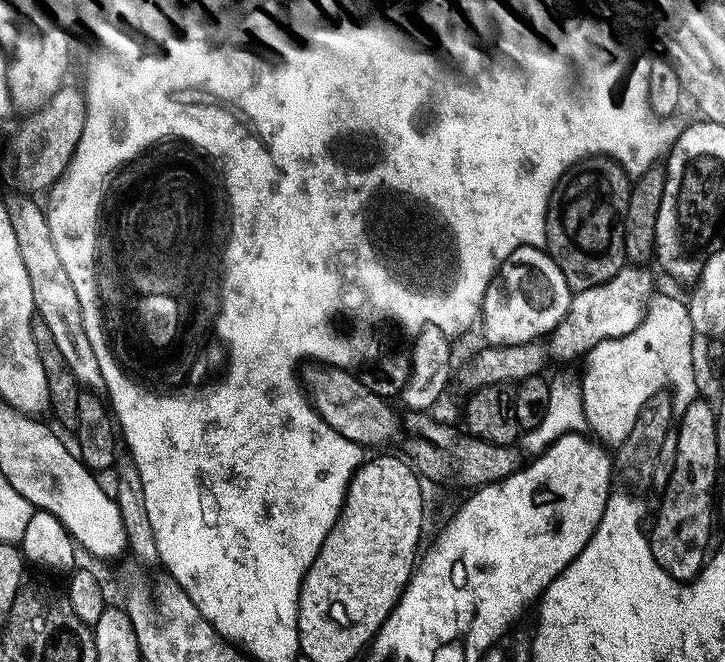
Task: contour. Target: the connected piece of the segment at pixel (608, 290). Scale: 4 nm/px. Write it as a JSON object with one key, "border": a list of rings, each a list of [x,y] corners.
{"border":[[[625,266],[605,284],[575,293],[562,322],[558,322],[558,326],[547,337],[547,355],[556,360],[572,360],[575,356],[584,358],[594,346],[598,346],[598,342],[625,336],[634,326],[638,326],[654,292],[652,276],[648,271],[644,266]]]}

